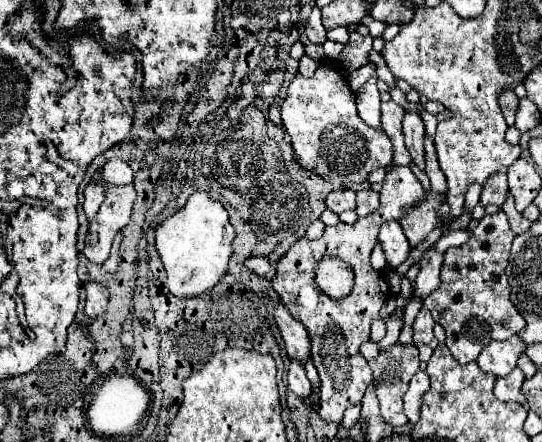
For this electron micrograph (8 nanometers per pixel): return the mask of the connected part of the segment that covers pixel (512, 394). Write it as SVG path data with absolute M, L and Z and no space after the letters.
M516 367L510 371L510 375L506 377L498 377L496 379L496 387L494 387L494 395L500 401L516 401L516 403L524 403L526 397L522 395L520 387L524 383L524 373Z

